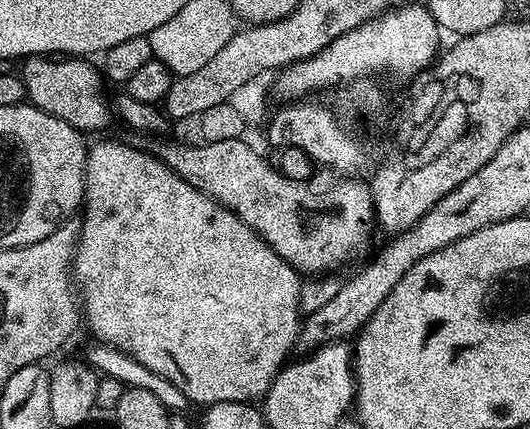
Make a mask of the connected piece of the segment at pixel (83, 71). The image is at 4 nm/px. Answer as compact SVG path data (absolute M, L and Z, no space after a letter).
M34 54L25 58L21 62L21 69L18 70L27 100L46 114L52 114L54 118L68 123L81 133L100 130L102 125L109 123L110 113L112 117L111 102L109 105L102 94L101 74L95 66L93 68L86 61L89 60L80 57L54 60L46 55Z

